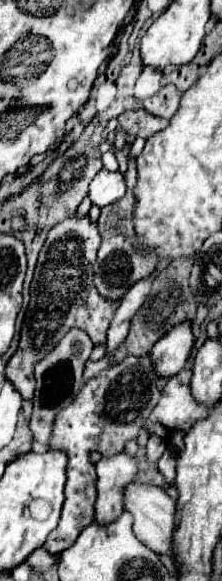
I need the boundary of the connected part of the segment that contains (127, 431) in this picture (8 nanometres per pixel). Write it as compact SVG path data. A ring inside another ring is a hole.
M128 356L122 362L102 370L96 378L88 380L74 402L64 408L56 420L50 438L52 450L62 450L68 456L66 468L66 500L62 508L62 518L58 526L50 532L44 542L52 554L58 554L72 546L80 532L94 520L94 500L96 500L96 470L92 466L90 454L100 452L102 456L114 456L124 450L128 440L134 440L144 426L148 414L158 404L160 378L154 374L152 364L142 358Z

